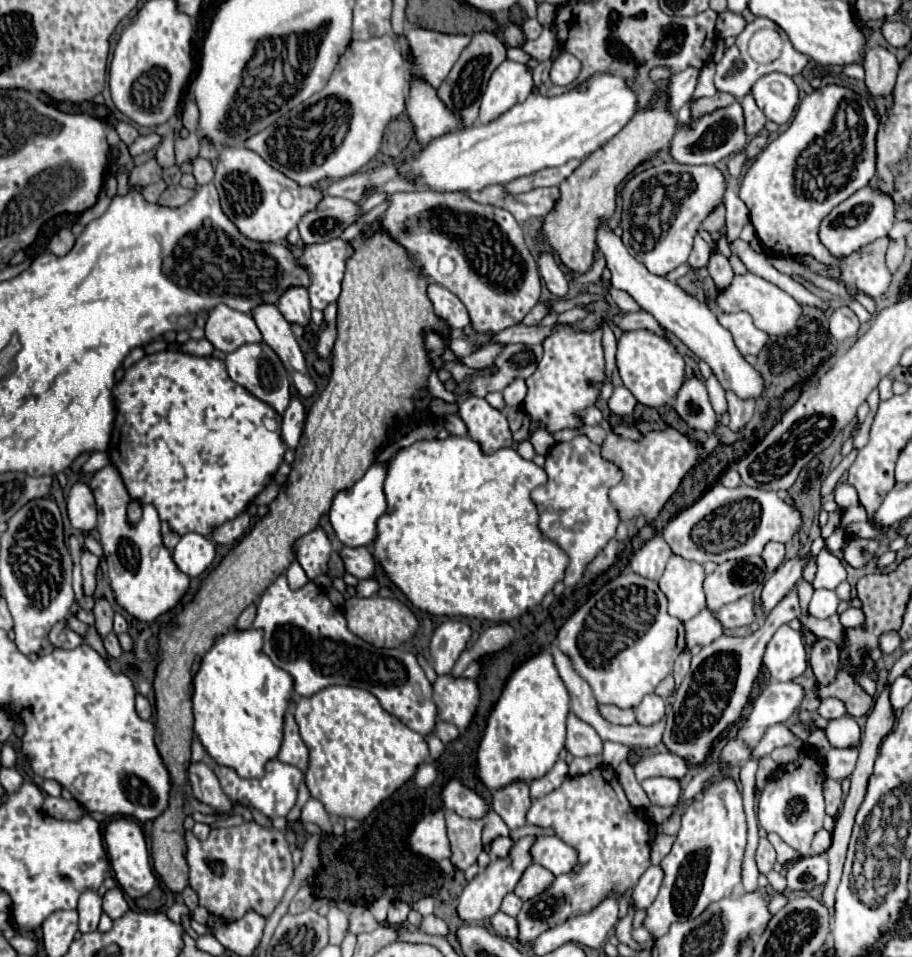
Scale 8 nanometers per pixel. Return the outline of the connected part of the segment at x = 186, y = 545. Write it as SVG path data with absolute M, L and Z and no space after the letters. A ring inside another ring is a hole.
M185 534L173 550L177 568L189 578L199 578L215 558L215 544L201 534Z

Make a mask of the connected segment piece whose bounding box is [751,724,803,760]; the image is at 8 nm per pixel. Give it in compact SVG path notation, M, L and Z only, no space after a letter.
M773 724L773 726L769 726L769 728L765 730L763 738L761 738L761 740L757 742L757 746L751 750L751 758L753 758L753 760L759 760L759 758L771 754L773 748L777 748L777 746L787 746L787 744L791 744L791 746L795 746L795 748L803 748L803 742L797 740L797 738L789 732L789 728L787 728L785 724Z

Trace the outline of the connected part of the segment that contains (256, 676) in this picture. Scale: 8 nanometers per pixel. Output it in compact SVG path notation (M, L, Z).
M233 630L221 636L213 648L205 654L201 668L193 680L193 716L195 716L195 734L201 740L205 752L215 764L233 768L241 778L261 778L265 774L267 762L277 758L281 742L283 742L283 716L287 712L291 694L293 694L293 678L277 668L263 652L263 632L261 630Z

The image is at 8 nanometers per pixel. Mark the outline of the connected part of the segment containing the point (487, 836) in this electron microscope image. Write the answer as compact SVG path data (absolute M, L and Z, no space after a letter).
M491 810L487 816L485 816L485 828L483 828L483 844L491 844L493 838L497 838L499 834L507 834L507 828L505 828L505 822Z

